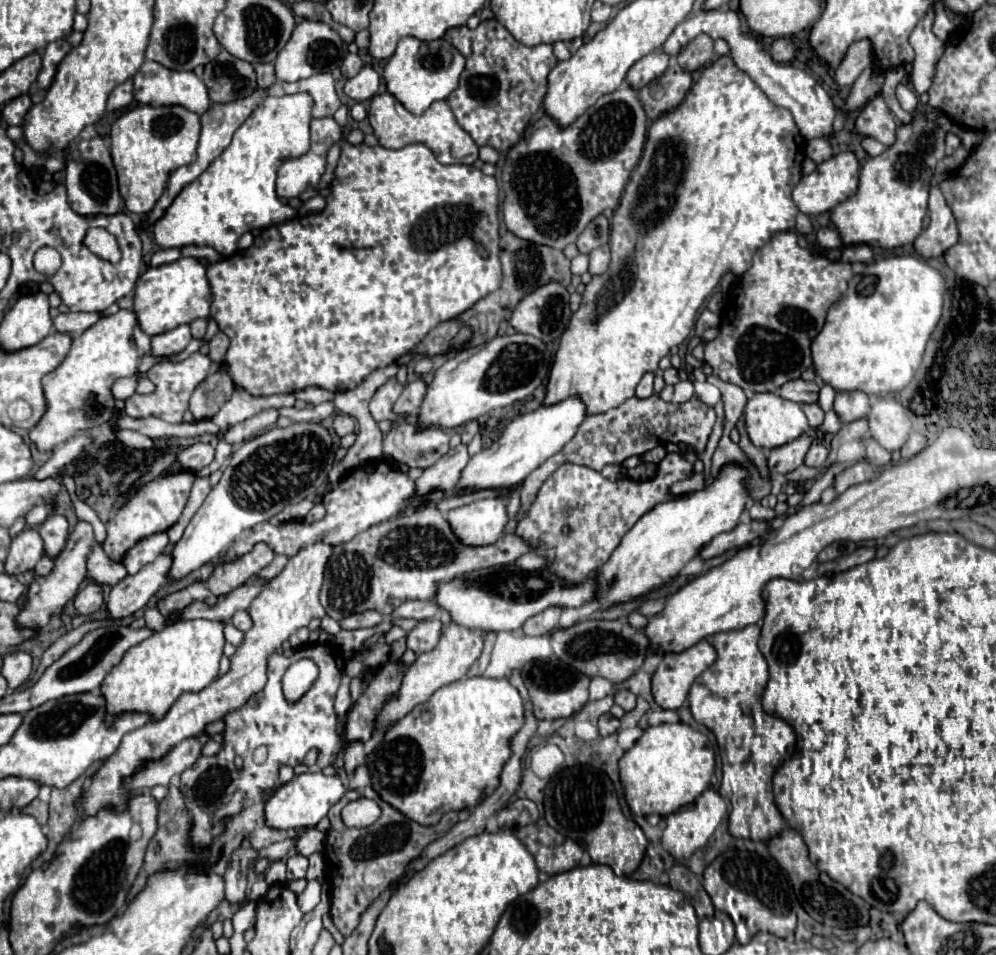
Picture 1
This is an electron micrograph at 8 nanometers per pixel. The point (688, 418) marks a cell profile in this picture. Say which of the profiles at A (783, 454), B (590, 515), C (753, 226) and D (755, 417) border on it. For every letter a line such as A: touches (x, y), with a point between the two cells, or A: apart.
A: apart
B: touches (550, 475)
C: touches (613, 407)
D: apart

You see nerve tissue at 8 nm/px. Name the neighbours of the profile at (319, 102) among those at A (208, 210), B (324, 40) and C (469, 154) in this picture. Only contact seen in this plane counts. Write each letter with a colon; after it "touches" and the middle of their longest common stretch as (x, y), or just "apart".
A: touches (304, 93)
B: touches (310, 75)
C: apart

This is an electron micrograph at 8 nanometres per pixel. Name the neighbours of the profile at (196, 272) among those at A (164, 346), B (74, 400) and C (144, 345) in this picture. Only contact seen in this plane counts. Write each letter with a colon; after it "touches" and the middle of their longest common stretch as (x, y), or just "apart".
A: touches (170, 329)
B: touches (135, 316)
C: touches (143, 331)

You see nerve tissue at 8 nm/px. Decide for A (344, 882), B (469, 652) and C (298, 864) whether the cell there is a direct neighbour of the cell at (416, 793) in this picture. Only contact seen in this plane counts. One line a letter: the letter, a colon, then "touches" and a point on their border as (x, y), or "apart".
A: touches (406, 815)
B: touches (423, 701)
C: apart

